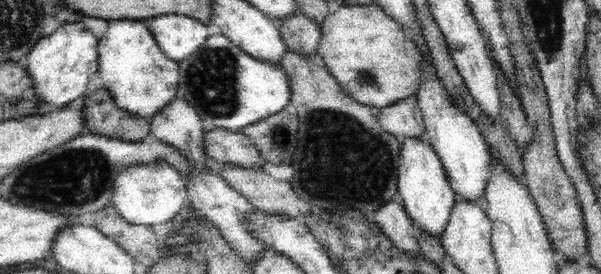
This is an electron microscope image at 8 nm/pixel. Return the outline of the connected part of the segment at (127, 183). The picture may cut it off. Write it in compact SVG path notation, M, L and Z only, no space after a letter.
M136 164L116 176L110 203L128 223L156 226L173 219L187 206L187 191L182 176L170 164Z

